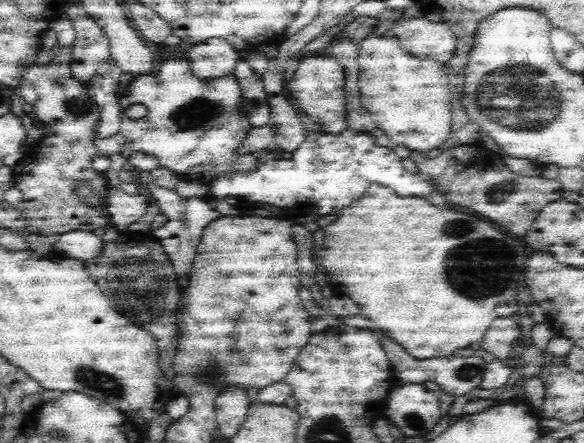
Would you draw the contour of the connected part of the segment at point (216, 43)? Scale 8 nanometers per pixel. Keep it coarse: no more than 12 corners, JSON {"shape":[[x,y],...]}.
{"shape":[[211,38],[183,57],[202,79],[233,75],[239,51]]}

